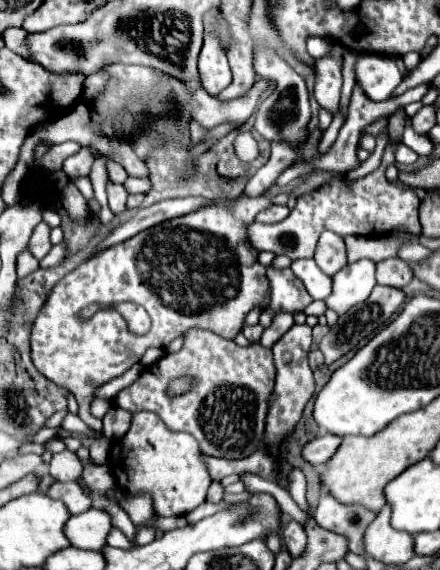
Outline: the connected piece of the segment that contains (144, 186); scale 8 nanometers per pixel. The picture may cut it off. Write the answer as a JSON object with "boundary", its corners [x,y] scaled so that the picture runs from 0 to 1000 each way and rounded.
{"boundary":[[[291,311],[282,319],[282,328],[293,340],[332,339],[345,330],[341,314]]]}

